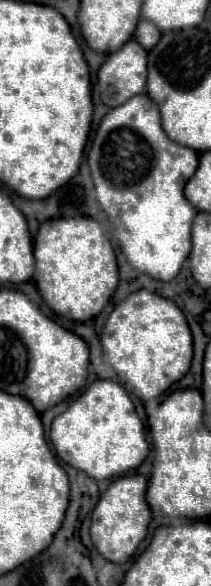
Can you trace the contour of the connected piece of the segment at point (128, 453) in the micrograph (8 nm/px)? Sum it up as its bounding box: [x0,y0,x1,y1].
[49,380,149,480]

